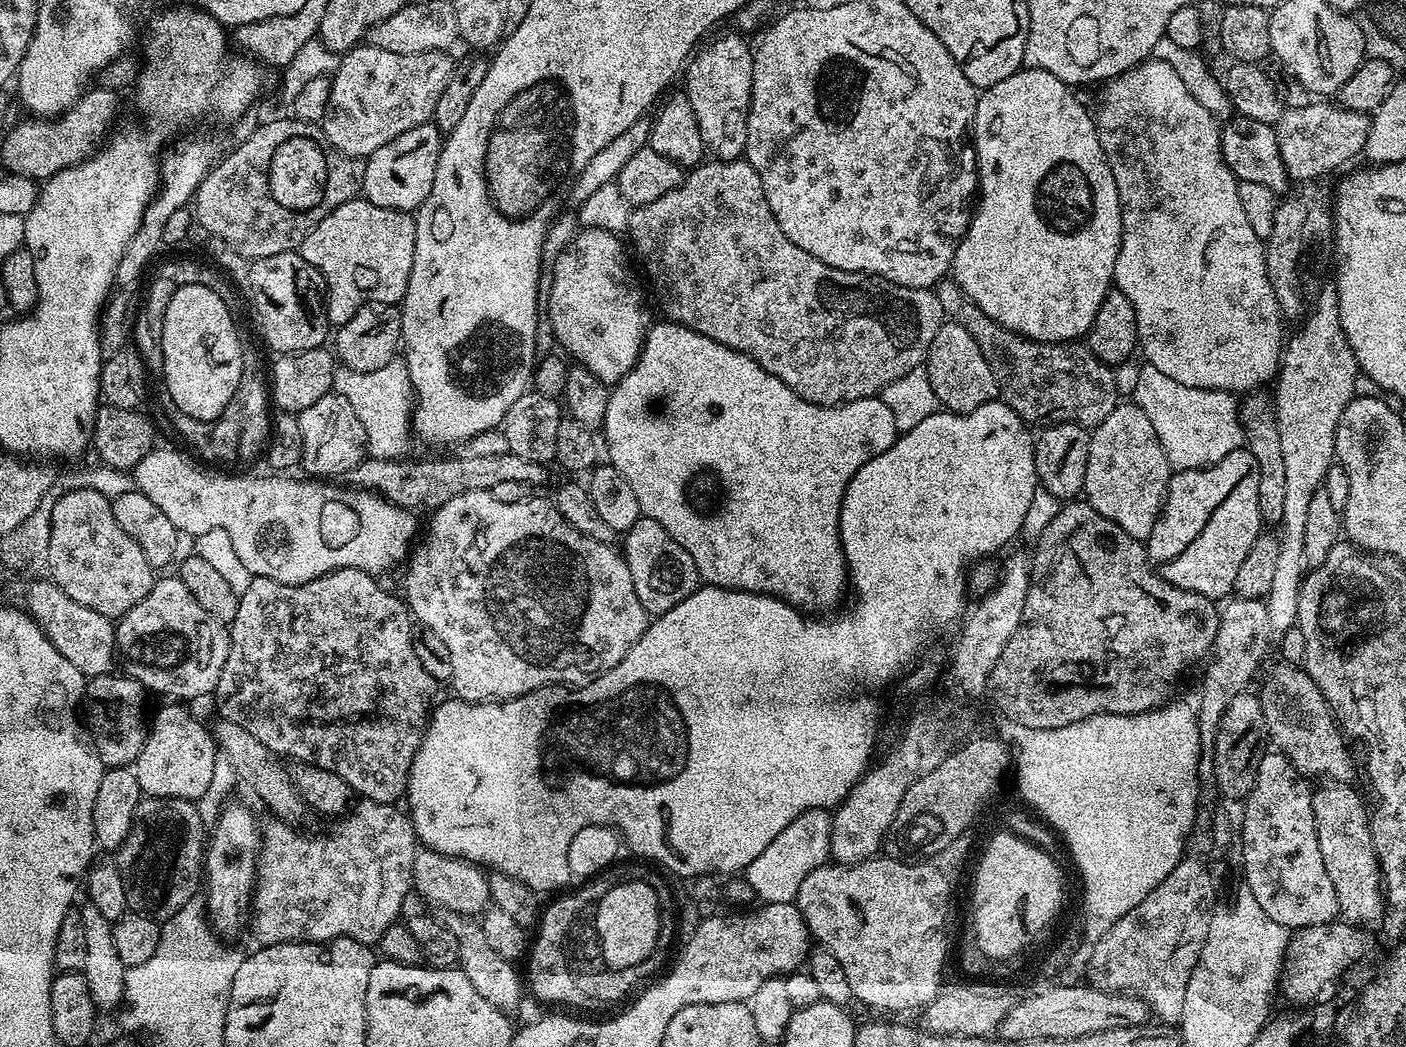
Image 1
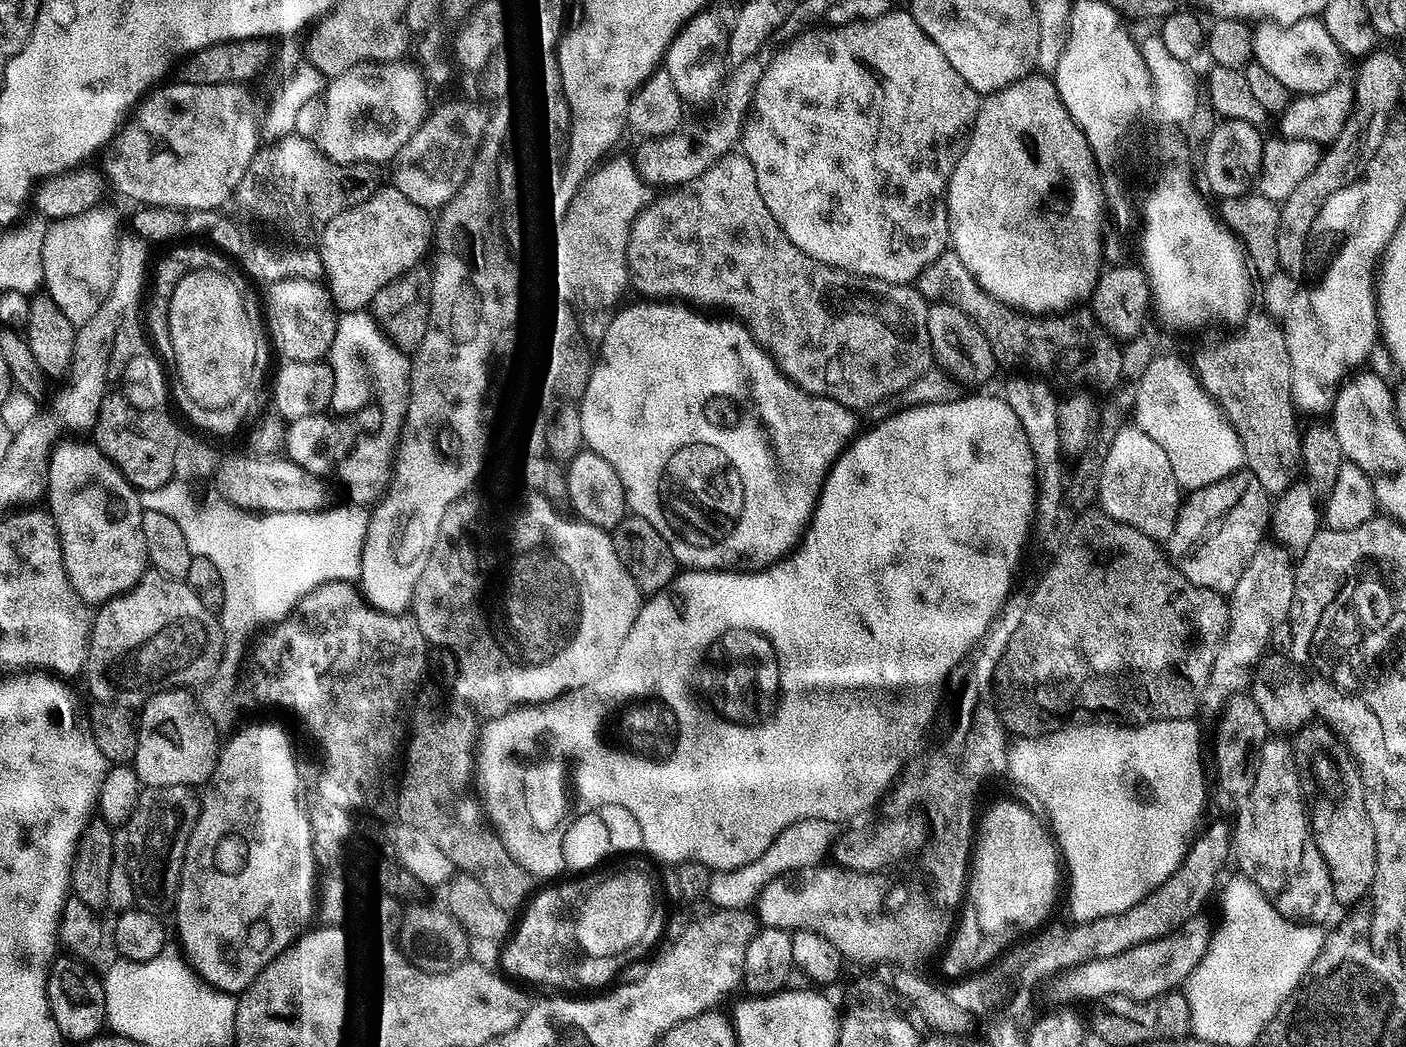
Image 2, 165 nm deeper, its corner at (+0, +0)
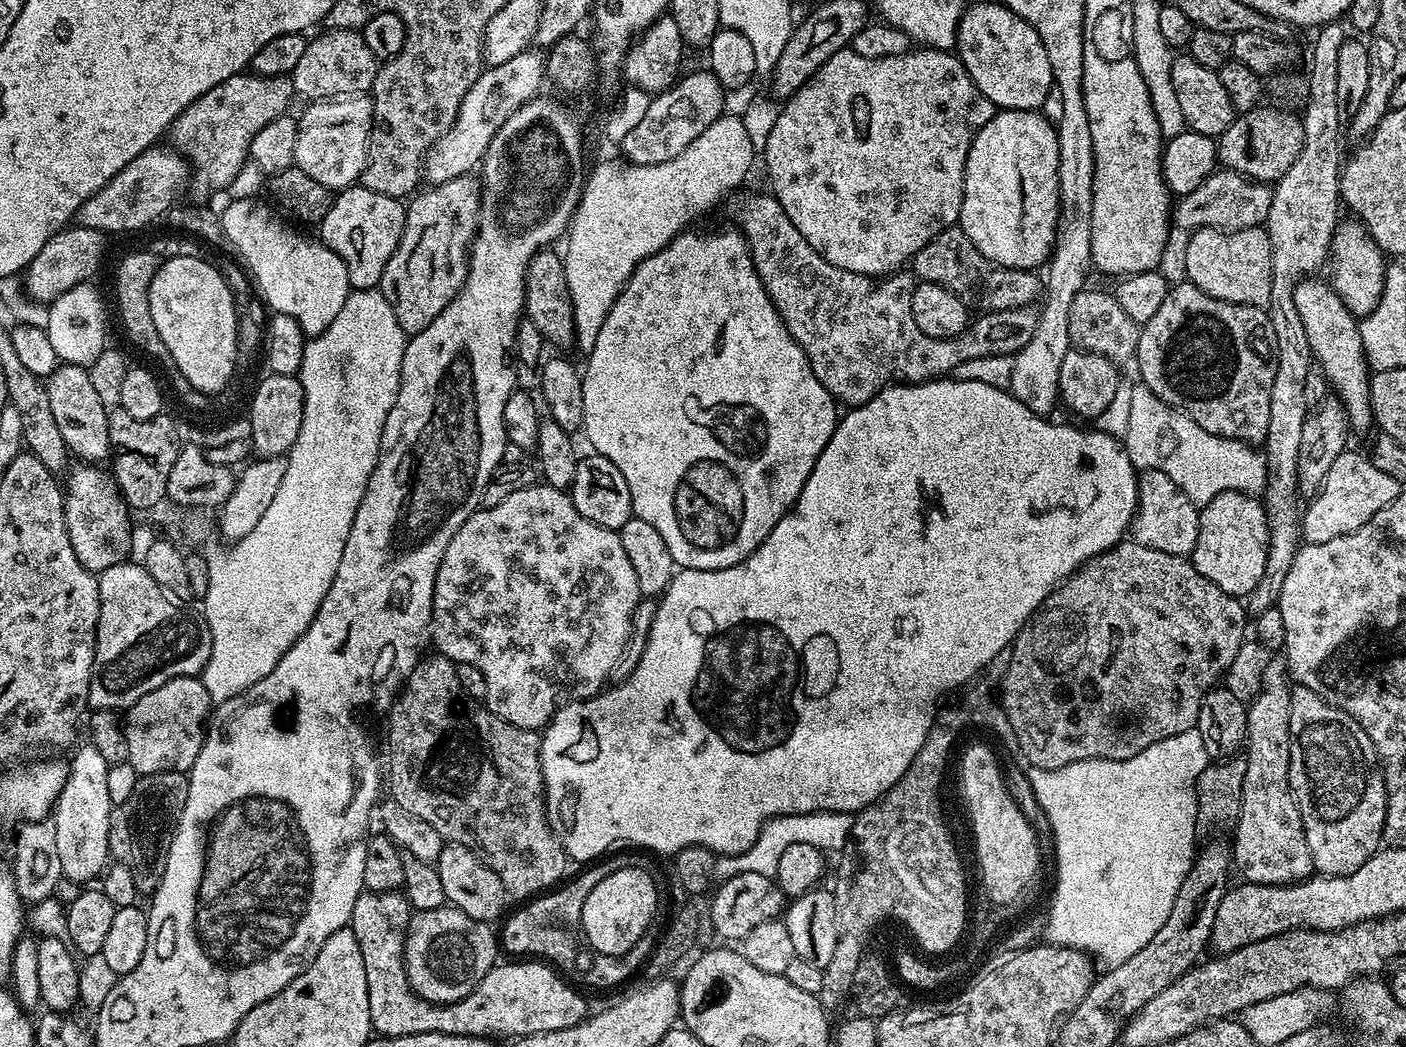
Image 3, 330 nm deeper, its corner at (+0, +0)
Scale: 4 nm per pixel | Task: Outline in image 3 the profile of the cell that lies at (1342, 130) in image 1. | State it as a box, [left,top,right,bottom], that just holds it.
[1174,170,1273,234]

